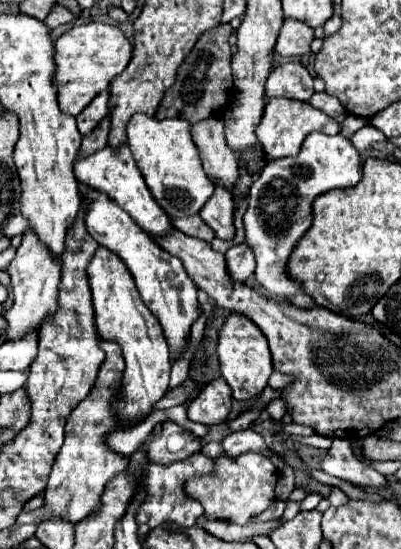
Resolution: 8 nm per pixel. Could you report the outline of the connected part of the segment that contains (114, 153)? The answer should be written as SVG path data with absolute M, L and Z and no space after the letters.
M127 143L119 145L117 149L107 145L105 149L97 151L95 155L77 157L73 161L73 171L75 171L75 177L81 183L85 183L85 185L89 185L89 187L93 187L97 191L107 193L147 233L163 235L163 233L167 233L167 229L171 229L171 219L167 219L167 213L155 203L155 199L153 199L153 195L151 195L151 191L149 191L149 187L147 187L147 183L145 183L145 179L143 179L143 175L139 171L139 167L133 161L133 155L131 155Z

